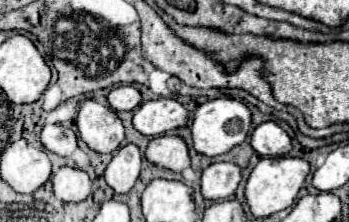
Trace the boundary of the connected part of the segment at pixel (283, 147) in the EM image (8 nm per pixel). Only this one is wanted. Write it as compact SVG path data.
M262 122L250 134L250 144L254 152L262 158L266 156L284 156L290 152L290 136L276 122Z

